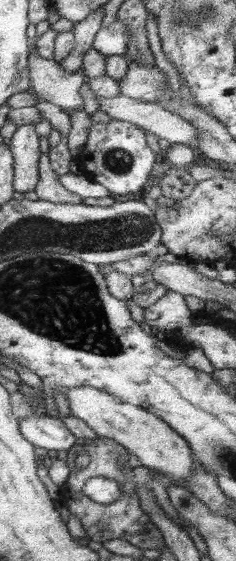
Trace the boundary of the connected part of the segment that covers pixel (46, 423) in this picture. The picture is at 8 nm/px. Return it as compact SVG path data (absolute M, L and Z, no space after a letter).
M29 415L20 422L21 434L33 445L47 450L68 450L77 438L63 420L49 415Z

